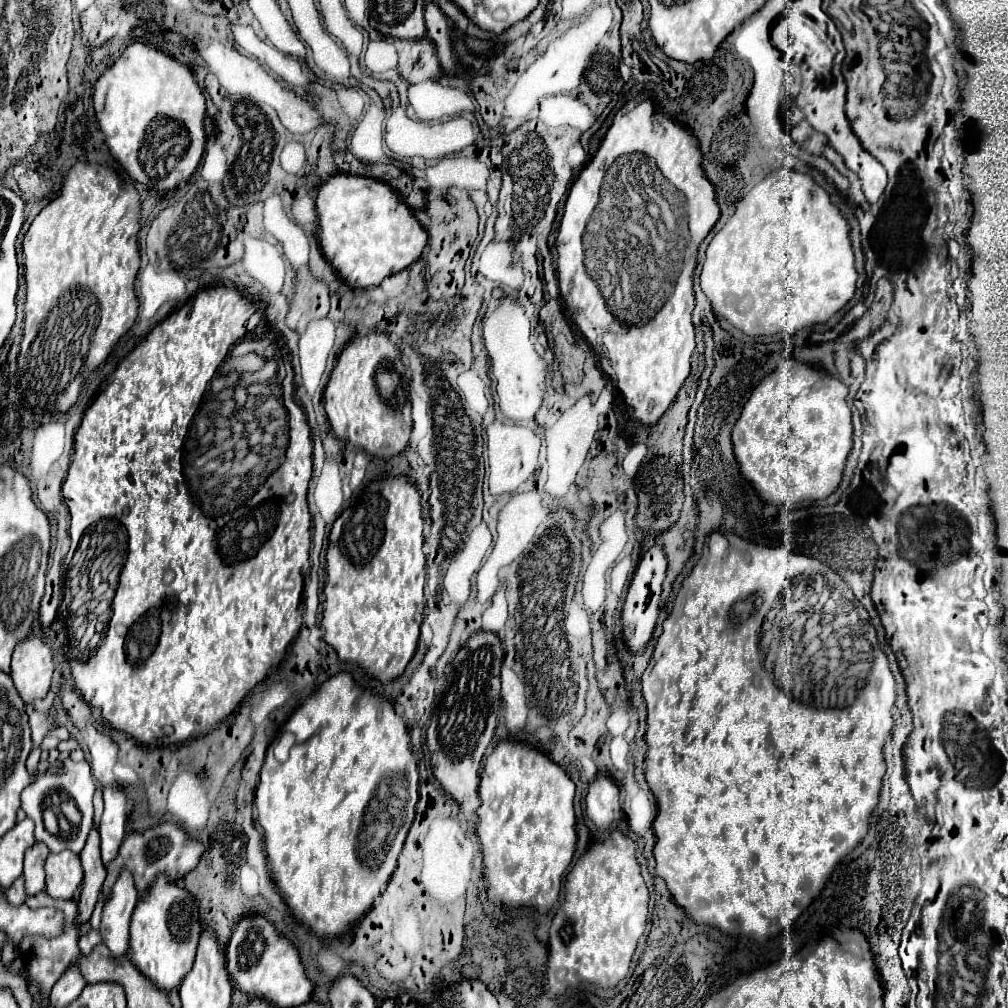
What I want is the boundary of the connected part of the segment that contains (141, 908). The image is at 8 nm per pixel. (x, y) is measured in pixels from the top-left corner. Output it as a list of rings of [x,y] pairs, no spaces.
[[[158,878],[148,894],[138,902],[130,924],[130,954],[132,964],[156,984],[160,990],[174,990],[194,964],[202,924],[198,906],[190,892],[178,884]]]

